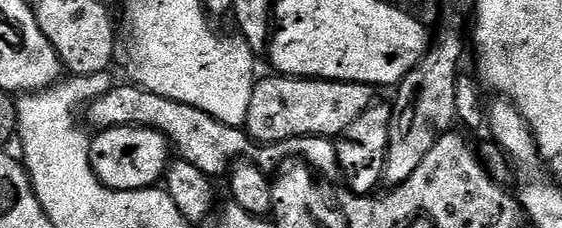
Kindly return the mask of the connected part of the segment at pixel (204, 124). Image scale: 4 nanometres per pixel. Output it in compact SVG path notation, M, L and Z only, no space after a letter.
M124 81L121 87L120 84L113 85L109 91L91 100L86 110L89 123L87 126L93 132L105 131L111 127L152 127L161 131L168 136L179 158L194 165L194 169L202 169L202 173L209 177L227 176L233 163L248 159L269 173L275 172L289 161L303 161L321 180L341 178L335 138L326 135L303 135L281 143L261 145L249 139L248 132L241 128L226 125L210 113L194 109L194 105L182 105L178 101L170 101L170 97L158 97L158 93L150 93L145 87L137 87L131 81Z

